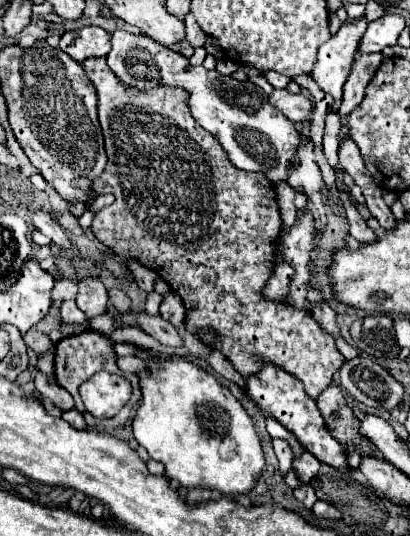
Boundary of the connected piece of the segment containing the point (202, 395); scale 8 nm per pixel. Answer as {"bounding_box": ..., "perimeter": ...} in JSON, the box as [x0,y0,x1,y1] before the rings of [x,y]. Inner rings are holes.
{"bounding_box":[132,350,264,496],"perimeter":[[[142,350],[134,356],[138,356],[146,366],[144,372],[138,374],[142,400],[132,422],[134,438],[138,440],[138,444],[148,450],[152,460],[166,466],[166,476],[170,480],[176,478],[184,488],[208,488],[218,490],[226,496],[250,492],[256,482],[254,478],[264,468],[264,454],[252,418],[246,414],[238,398],[232,396],[232,392],[222,386],[212,374],[200,370],[186,358],[164,360],[160,356],[152,356],[148,350]]]}

